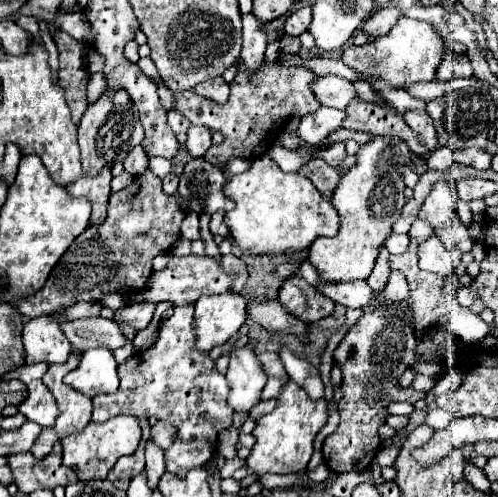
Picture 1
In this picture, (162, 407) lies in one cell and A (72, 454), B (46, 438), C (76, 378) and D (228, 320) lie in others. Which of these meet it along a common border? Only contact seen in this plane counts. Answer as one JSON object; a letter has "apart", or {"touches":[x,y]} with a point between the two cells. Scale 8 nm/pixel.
{"A":{"touches":[116,415]},"B":{"touches":[92,408]},"C":{"touches":[116,389]},"D":{"touches":[195,331]}}

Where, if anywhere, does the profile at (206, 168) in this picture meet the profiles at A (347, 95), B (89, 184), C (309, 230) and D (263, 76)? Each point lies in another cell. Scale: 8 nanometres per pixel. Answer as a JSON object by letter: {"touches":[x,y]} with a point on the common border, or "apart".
{"A":"apart","B":"apart","C":{"touches":[227,196]},"D":{"touches":[213,164]}}

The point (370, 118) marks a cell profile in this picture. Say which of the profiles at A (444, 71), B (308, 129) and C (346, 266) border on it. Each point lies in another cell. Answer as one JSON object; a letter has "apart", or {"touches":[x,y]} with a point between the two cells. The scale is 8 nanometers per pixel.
{"A":"apart","B":{"touches":[344,119]},"C":{"touches":[401,139]}}

